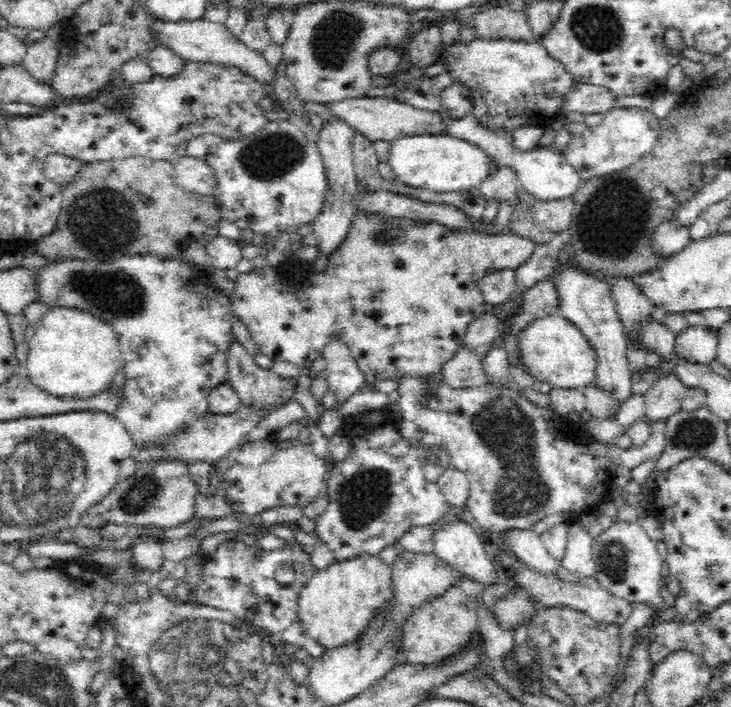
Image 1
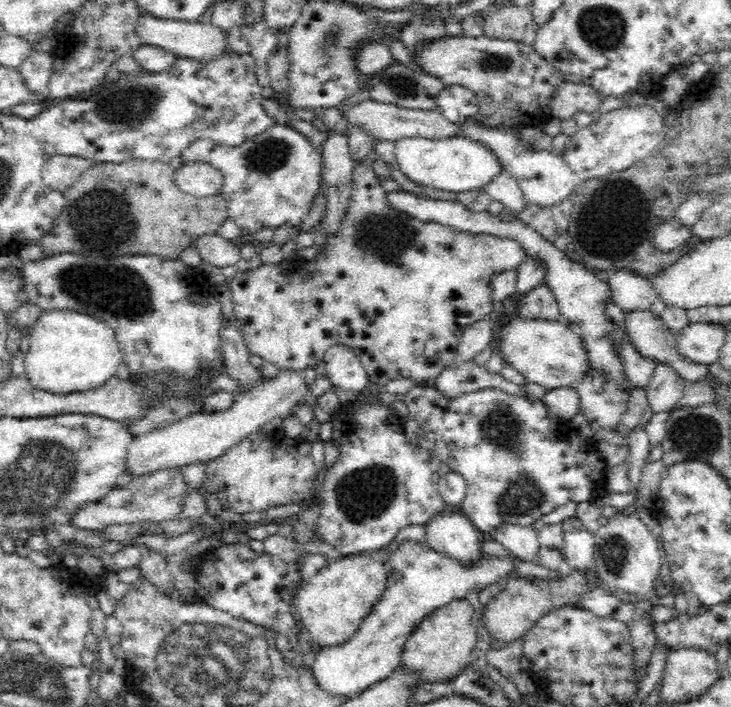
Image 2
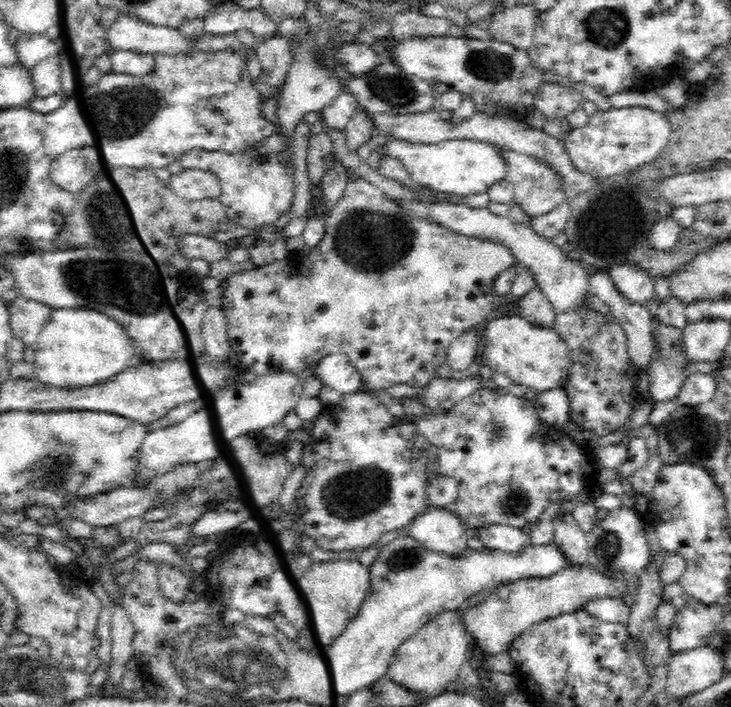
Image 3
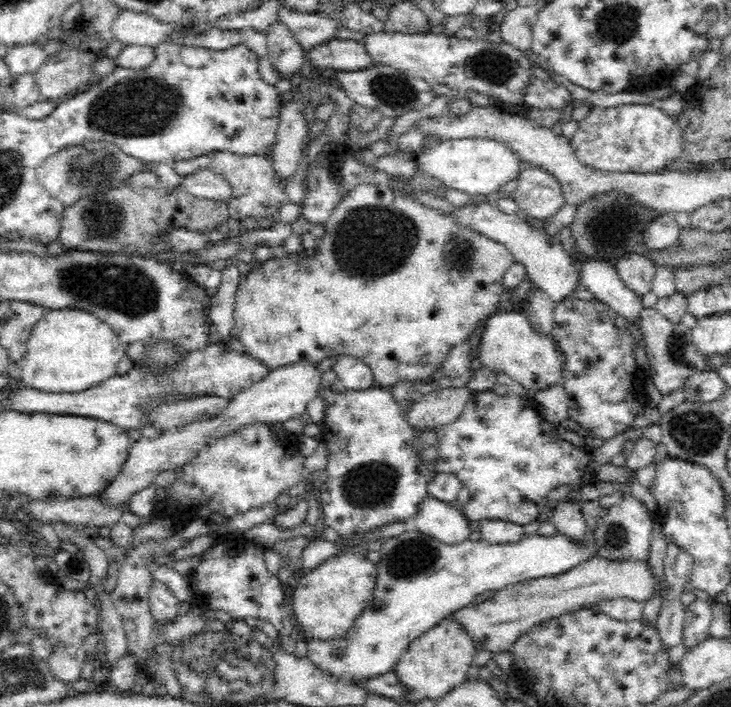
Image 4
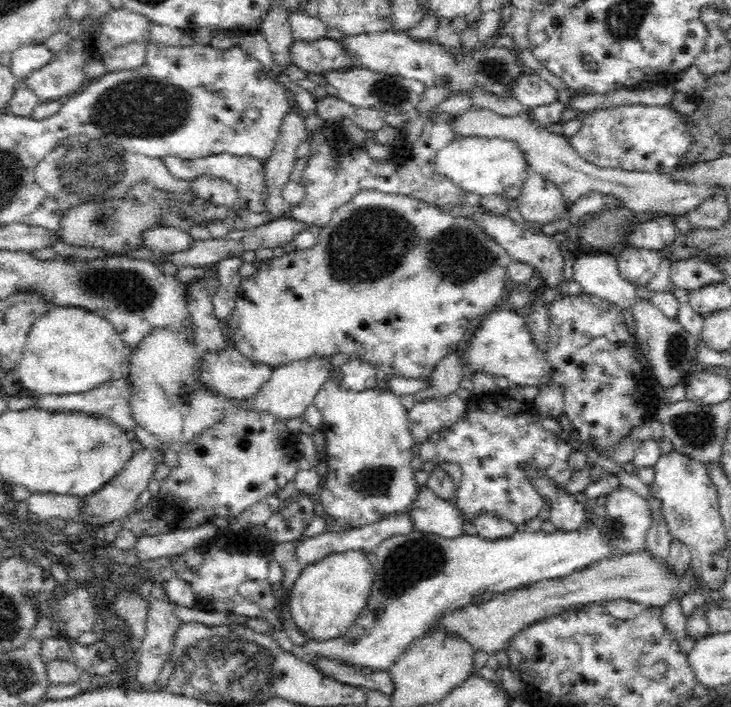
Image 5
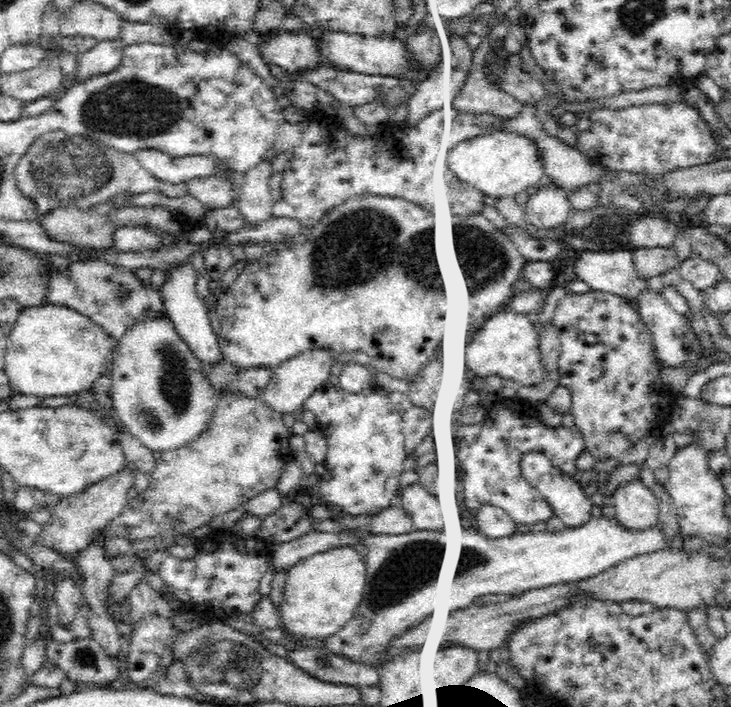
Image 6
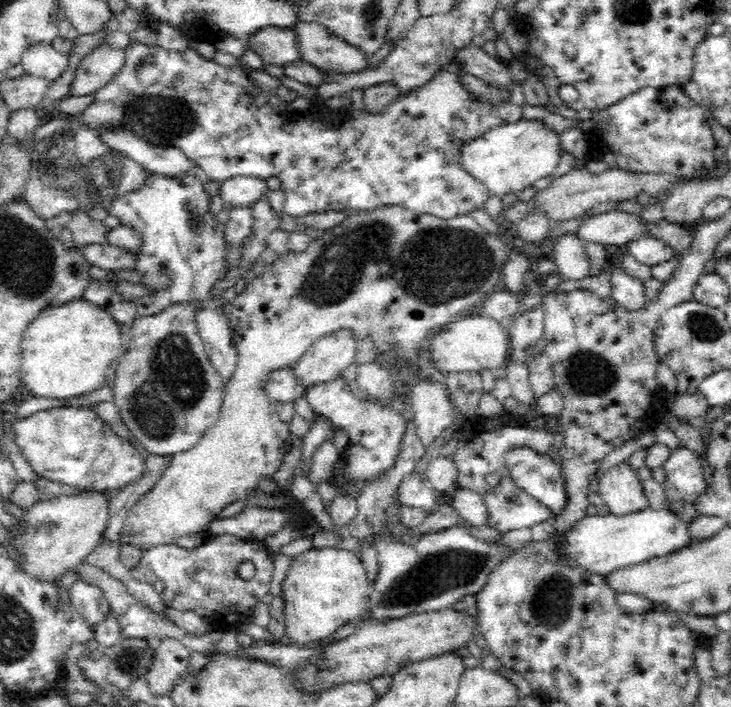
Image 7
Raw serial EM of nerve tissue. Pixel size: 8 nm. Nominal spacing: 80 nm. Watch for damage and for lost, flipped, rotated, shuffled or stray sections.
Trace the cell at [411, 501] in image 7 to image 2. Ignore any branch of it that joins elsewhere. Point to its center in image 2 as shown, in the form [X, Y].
[451, 534]

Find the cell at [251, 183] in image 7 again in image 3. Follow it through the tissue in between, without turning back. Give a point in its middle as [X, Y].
[190, 184]

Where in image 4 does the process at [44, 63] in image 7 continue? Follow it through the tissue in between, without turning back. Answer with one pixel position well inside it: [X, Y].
[25, 57]

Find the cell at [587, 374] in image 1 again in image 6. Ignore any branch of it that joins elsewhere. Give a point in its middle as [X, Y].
[508, 346]

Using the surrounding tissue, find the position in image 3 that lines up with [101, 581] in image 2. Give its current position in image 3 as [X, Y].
[110, 577]

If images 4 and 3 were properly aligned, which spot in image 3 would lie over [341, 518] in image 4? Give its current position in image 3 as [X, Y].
[327, 523]

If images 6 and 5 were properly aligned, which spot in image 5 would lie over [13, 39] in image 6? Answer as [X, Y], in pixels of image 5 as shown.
[28, 39]

